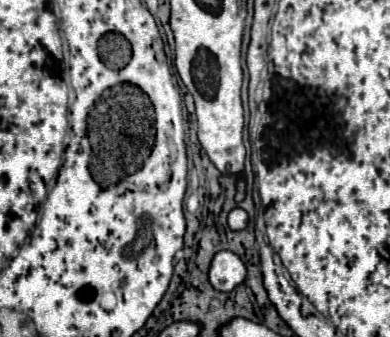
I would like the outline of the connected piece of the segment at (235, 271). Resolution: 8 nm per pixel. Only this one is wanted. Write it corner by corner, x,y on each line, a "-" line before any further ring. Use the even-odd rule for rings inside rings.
220,250
208,270
208,280
214,290
218,292
232,292
238,284
242,284
246,278
246,266
242,260
230,252
230,250

